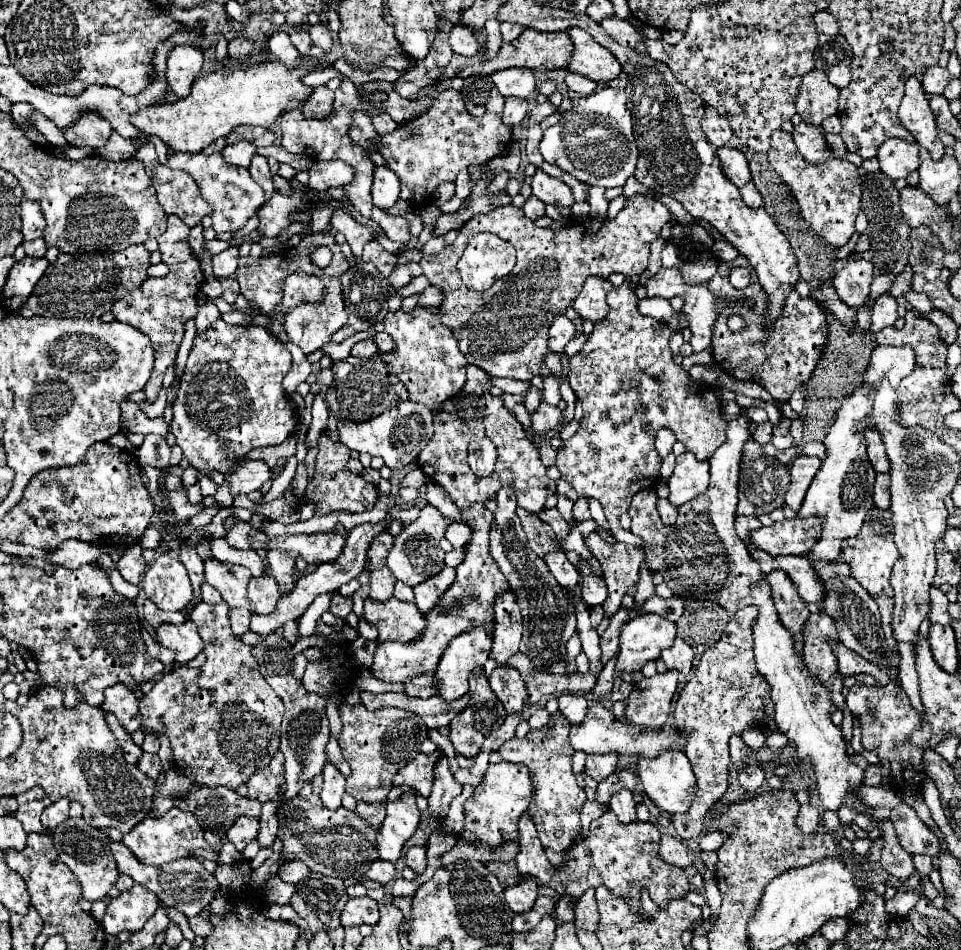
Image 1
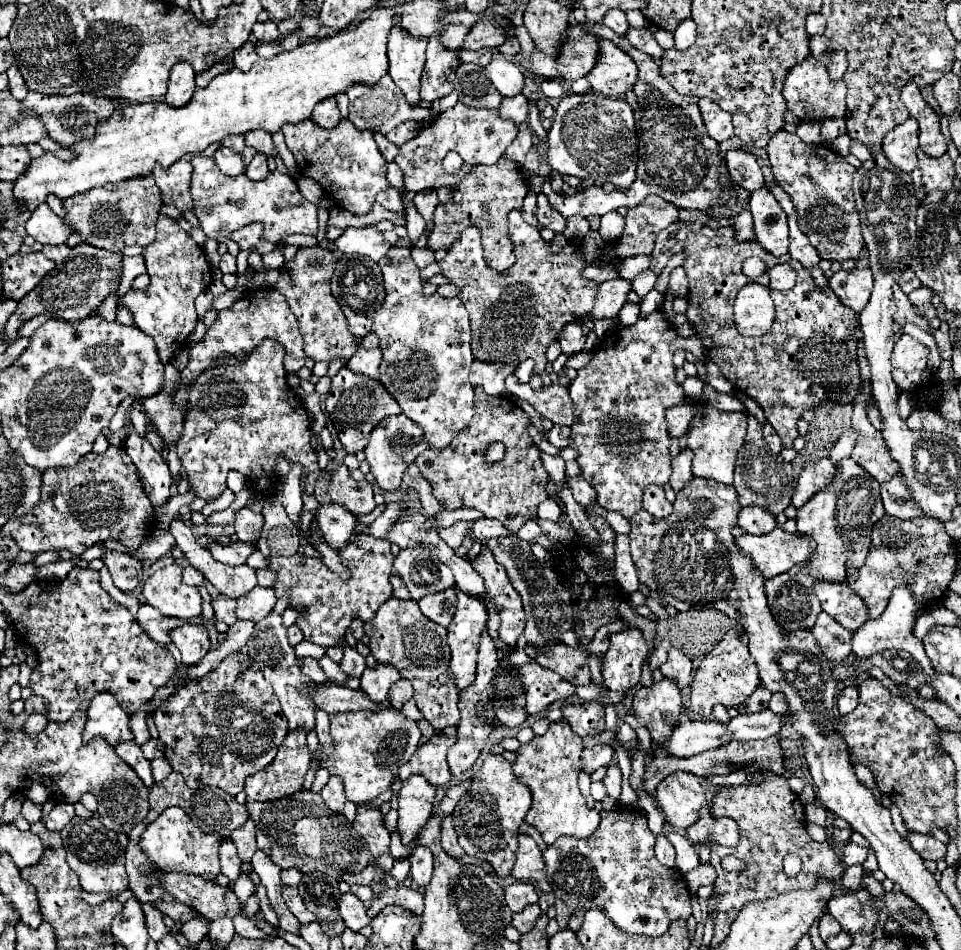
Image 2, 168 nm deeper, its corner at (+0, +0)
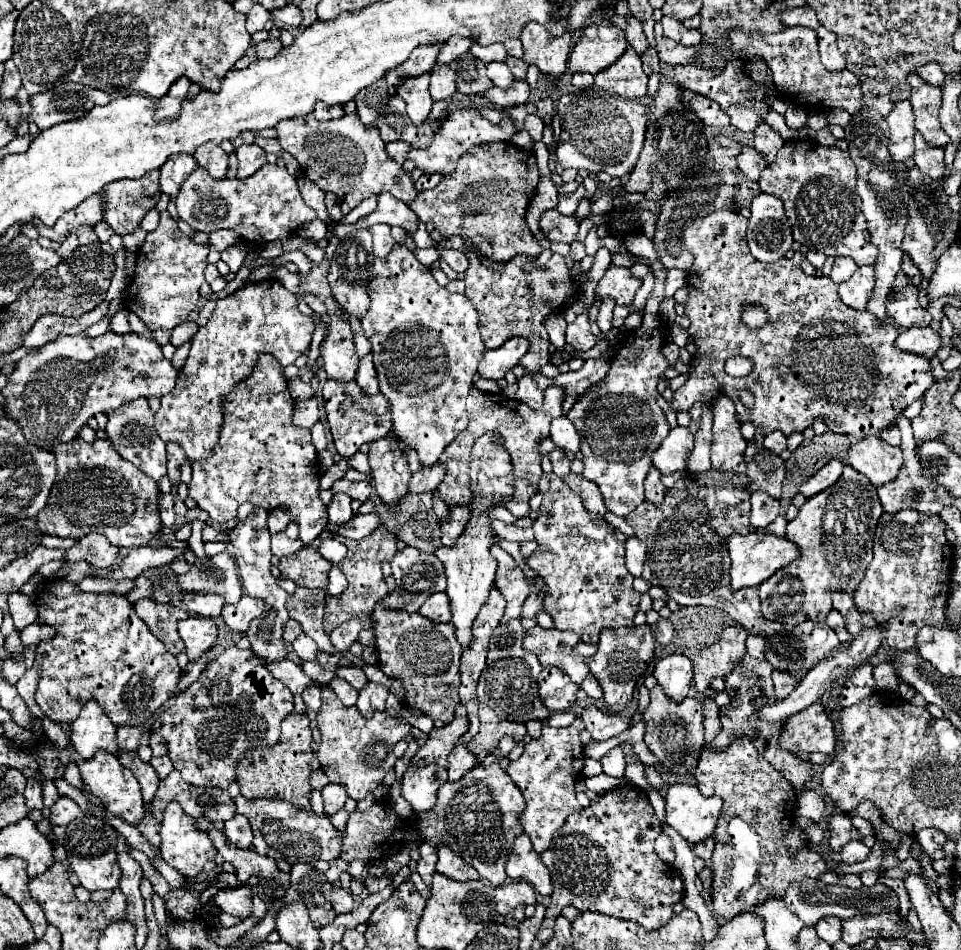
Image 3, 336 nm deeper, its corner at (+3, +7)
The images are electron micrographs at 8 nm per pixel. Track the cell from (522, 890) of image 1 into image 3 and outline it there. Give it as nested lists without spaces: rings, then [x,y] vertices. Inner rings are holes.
[[[514,881],[510,885],[500,885],[494,889],[494,899],[496,899],[496,909],[502,917],[514,911],[518,905],[528,905],[536,903],[536,891],[530,887],[526,881]]]

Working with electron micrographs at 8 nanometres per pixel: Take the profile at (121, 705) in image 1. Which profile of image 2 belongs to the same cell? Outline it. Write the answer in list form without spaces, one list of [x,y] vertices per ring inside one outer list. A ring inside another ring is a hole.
[[[109,692],[97,694],[87,710],[83,740],[91,742],[95,736],[99,736],[109,746],[117,746],[121,742],[133,740],[133,734],[127,724],[129,716],[121,710],[121,706],[117,706],[117,700]]]

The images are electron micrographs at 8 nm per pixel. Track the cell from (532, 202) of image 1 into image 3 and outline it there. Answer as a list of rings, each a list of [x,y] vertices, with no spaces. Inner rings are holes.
[[[548,209],[540,217],[540,229],[550,241],[572,243],[578,231],[578,221],[574,215],[562,215],[558,209]]]

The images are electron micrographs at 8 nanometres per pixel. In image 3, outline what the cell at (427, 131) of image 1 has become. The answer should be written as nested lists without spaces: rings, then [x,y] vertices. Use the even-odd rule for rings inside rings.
[[[464,107],[464,109],[456,109],[452,111],[442,123],[440,127],[434,131],[434,139],[426,149],[416,149],[410,147],[408,151],[408,159],[412,159],[416,163],[418,169],[422,169],[426,175],[450,175],[456,167],[456,161],[474,145],[490,145],[494,141],[510,141],[512,135],[516,133],[516,125],[514,121],[506,115],[500,113],[500,123],[490,123],[476,107]]]

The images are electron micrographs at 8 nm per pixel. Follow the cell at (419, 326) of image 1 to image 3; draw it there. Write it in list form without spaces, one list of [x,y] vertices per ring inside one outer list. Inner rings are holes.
[[[396,243],[392,253],[384,259],[374,259],[372,267],[374,275],[368,285],[372,301],[368,313],[362,317],[362,327],[366,337],[372,341],[380,393],[392,405],[392,431],[408,441],[408,445],[416,449],[420,461],[428,467],[438,461],[442,451],[468,425],[466,399],[478,361],[486,351],[478,333],[478,313],[466,295],[450,293],[446,287],[440,287],[432,277],[432,271],[418,263],[406,245]]]

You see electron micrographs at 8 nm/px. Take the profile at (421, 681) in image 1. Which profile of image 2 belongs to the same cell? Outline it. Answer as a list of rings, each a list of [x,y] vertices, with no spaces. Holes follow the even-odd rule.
[[[389,598],[385,604],[381,604],[375,618],[367,622],[363,628],[371,640],[369,648],[375,660],[381,664],[397,666],[401,678],[413,681],[413,698],[423,718],[429,720],[435,730],[457,726],[461,718],[457,708],[459,690],[455,678],[449,676],[451,650],[447,646],[447,628],[429,622],[421,614],[417,602],[397,600],[397,598]]]

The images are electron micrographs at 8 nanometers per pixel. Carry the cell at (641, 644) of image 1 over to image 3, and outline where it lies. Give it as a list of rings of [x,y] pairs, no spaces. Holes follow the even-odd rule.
[[[648,625],[642,627],[618,627],[610,631],[602,631],[598,651],[586,659],[586,665],[590,667],[590,673],[598,679],[602,691],[604,691],[604,705],[612,711],[624,709],[632,701],[636,679],[644,673],[650,659],[654,657],[654,637]]]

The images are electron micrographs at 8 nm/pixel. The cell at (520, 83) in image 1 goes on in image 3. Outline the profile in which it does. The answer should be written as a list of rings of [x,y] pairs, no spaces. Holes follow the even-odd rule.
[[[488,63],[486,69],[488,69],[490,81],[492,81],[496,87],[510,87],[510,83],[514,81],[512,71],[510,71],[510,67],[508,67],[506,63]]]

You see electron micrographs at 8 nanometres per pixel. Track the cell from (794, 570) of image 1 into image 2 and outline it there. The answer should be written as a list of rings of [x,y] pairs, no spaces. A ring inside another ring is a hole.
[[[817,582],[815,596],[819,598],[821,608],[849,632],[855,632],[861,624],[869,620],[867,606],[857,594],[853,594],[853,590],[849,590],[847,582],[843,584]]]

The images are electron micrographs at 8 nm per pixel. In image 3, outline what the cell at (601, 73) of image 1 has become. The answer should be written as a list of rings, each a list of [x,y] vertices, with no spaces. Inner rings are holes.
[[[630,47],[630,51],[626,51],[626,55],[618,59],[618,63],[612,63],[610,67],[606,67],[606,71],[594,75],[594,83],[624,99],[638,99],[646,95],[648,75],[642,69],[640,57]]]

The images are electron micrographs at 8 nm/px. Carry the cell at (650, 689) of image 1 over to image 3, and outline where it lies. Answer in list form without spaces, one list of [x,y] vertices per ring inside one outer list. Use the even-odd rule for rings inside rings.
[[[662,687],[650,689],[650,705],[642,713],[644,723],[646,723],[646,735],[644,743],[648,749],[664,763],[666,767],[678,771],[680,775],[686,775],[692,765],[698,763],[700,759],[700,749],[704,747],[704,727],[702,727],[702,705],[698,699],[686,697],[682,703],[674,703],[672,699],[666,697]]]

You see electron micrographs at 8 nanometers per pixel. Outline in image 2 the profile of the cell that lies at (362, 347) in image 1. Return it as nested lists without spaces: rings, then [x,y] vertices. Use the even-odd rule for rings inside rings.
[[[359,346],[357,354],[347,362],[347,366],[355,374],[365,374],[365,376],[377,380],[379,378],[379,362],[381,362],[381,350],[379,348],[365,350],[363,346]]]

